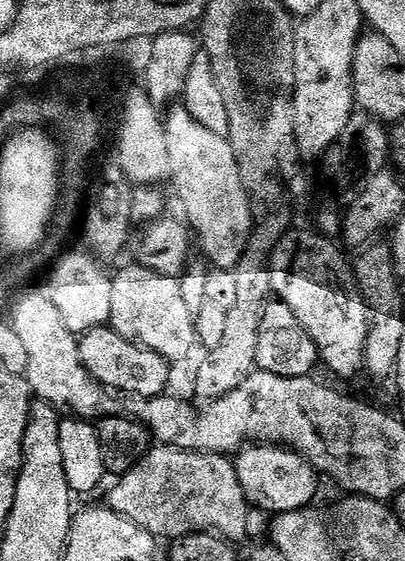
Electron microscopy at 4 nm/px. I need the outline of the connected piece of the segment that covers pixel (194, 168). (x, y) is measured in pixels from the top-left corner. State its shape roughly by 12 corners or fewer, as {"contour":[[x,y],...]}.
{"contour":[[168,112],[170,186],[215,269],[248,249],[252,209],[225,135]]}

